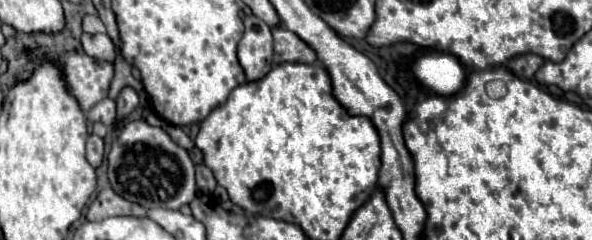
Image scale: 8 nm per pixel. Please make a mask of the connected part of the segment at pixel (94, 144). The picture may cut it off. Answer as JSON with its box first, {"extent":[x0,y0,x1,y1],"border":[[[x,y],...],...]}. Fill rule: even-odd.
{"extent":[86,134,104,168],"border":[[[90,134],[88,142],[86,142],[86,158],[88,158],[88,162],[94,168],[98,168],[100,162],[102,162],[102,156],[104,156],[104,142],[102,142],[102,138],[96,136],[96,134]]]}

